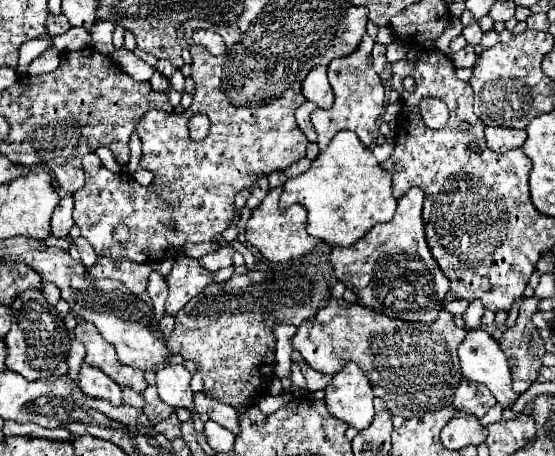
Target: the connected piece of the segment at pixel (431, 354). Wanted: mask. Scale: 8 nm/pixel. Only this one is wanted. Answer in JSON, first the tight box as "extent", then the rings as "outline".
{"extent":[291,296,465,418],"outline":[[[331,296],[327,306],[317,310],[315,318],[299,326],[291,342],[317,372],[335,374],[343,362],[355,362],[371,380],[373,394],[387,404],[391,414],[413,418],[453,404],[453,394],[461,382],[457,346],[465,334],[463,328],[455,326],[447,310],[441,310],[439,318],[431,324],[403,322],[391,320],[373,308]]]}

